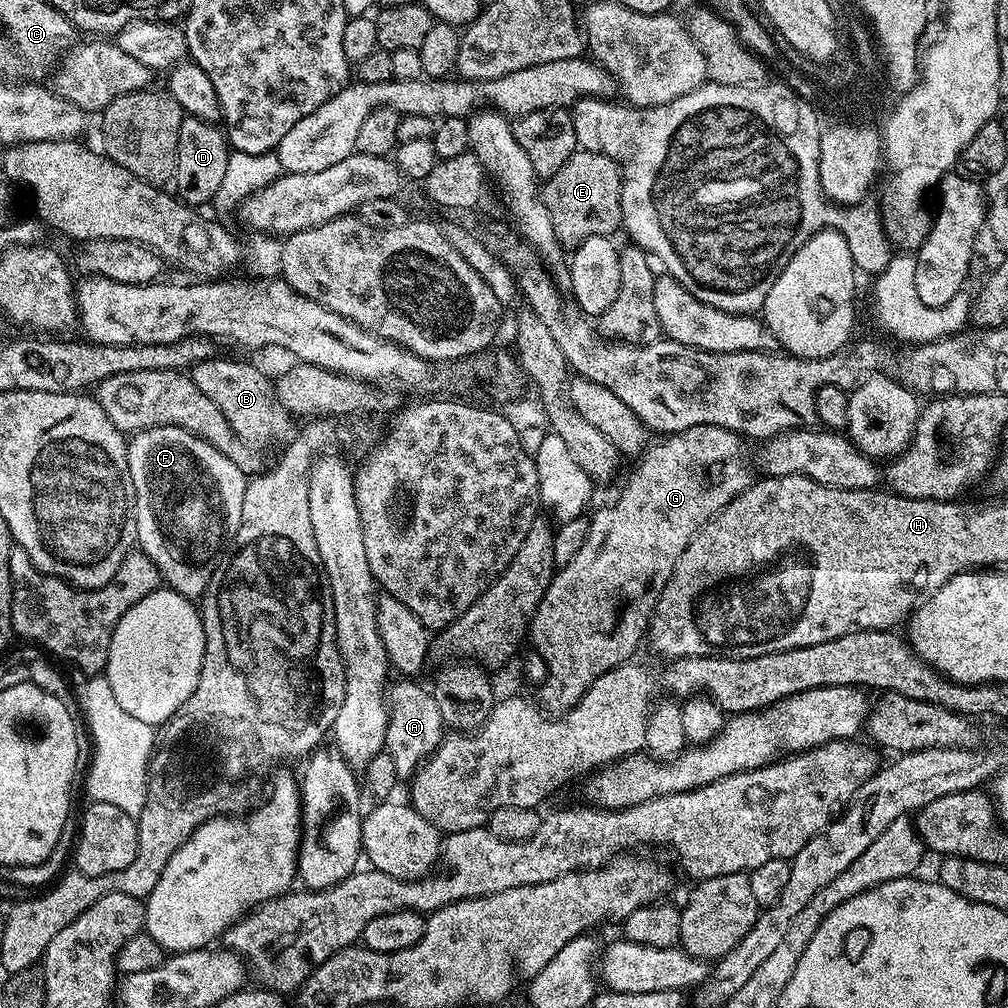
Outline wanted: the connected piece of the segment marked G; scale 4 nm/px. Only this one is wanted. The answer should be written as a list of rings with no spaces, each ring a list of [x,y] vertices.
[[[707,424],[706,426],[694,426],[693,428],[688,428],[685,430],[685,432],[678,432],[672,435],[669,435],[667,438],[661,439],[664,440],[661,442],[661,444],[652,444],[649,443],[647,447],[645,447],[644,451],[640,453],[638,459],[635,461],[636,464],[632,468],[632,473],[629,474],[628,477],[624,480],[624,485],[621,486],[620,489],[616,492],[616,497],[613,498],[612,501],[609,502],[609,504],[604,504],[601,506],[600,509],[597,510],[596,513],[591,513],[590,519],[588,521],[588,533],[586,534],[586,542],[582,542],[582,550],[578,550],[578,554],[574,554],[574,558],[570,558],[570,562],[566,562],[560,569],[553,575],[552,581],[550,582],[550,586],[546,590],[546,594],[542,598],[542,602],[536,607],[536,613],[532,615],[532,619],[530,621],[530,640],[532,636],[532,644],[534,647],[535,655],[538,655],[542,658],[542,662],[544,663],[545,670],[547,672],[547,675],[544,677],[542,683],[539,685],[540,688],[540,696],[538,695],[538,700],[541,705],[545,709],[548,710],[563,710],[566,708],[572,708],[574,707],[577,702],[582,698],[582,694],[586,694],[586,690],[588,687],[598,679],[602,674],[606,674],[610,670],[614,670],[618,665],[620,664],[626,664],[629,663],[633,659],[632,656],[636,652],[636,647],[639,646],[641,643],[642,645],[645,643],[646,640],[646,633],[648,631],[648,626],[652,622],[652,614],[656,611],[656,603],[660,600],[660,595],[662,594],[662,590],[664,587],[668,585],[669,578],[672,577],[672,571],[676,569],[676,563],[678,562],[678,558],[684,553],[686,550],[686,546],[688,543],[690,543],[694,537],[696,537],[696,532],[698,529],[702,527],[703,524],[708,523],[709,520],[712,519],[713,516],[718,515],[723,508],[728,505],[735,496],[738,494],[742,494],[744,491],[747,490],[751,486],[751,484],[754,482],[754,475],[752,476],[752,468],[754,472],[754,464],[753,461],[750,459],[750,452],[748,456],[748,448],[746,445],[745,437],[741,436],[738,432],[731,432],[730,430],[726,430],[722,426],[710,426]]]

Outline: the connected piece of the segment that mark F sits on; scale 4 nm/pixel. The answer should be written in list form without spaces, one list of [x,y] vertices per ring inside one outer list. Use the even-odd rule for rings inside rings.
[[[154,426],[141,432],[131,433],[128,440],[128,465],[130,466],[130,478],[134,482],[136,491],[136,543],[139,551],[145,552],[151,558],[154,566],[160,572],[161,581],[172,591],[189,598],[203,597],[217,564],[220,563],[233,538],[238,534],[238,526],[242,522],[242,498],[248,485],[246,474],[242,470],[238,470],[238,466],[234,466],[234,462],[230,458],[226,458],[226,454],[214,450],[214,446],[210,446],[210,442],[206,442],[200,436],[195,436],[192,432],[187,432],[185,428],[178,426]]]

